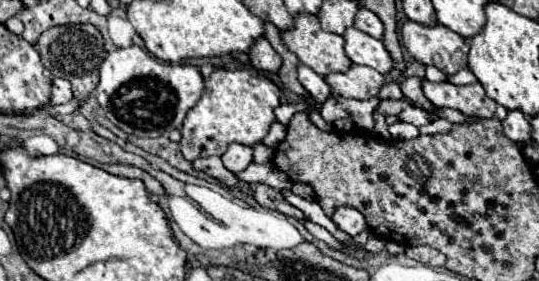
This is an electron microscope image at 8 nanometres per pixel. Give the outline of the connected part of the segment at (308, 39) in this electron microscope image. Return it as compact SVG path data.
M295 16L295 28L281 32L281 36L285 46L297 54L301 64L309 66L321 76L347 72L353 64L343 50L343 36L325 32L317 16Z

